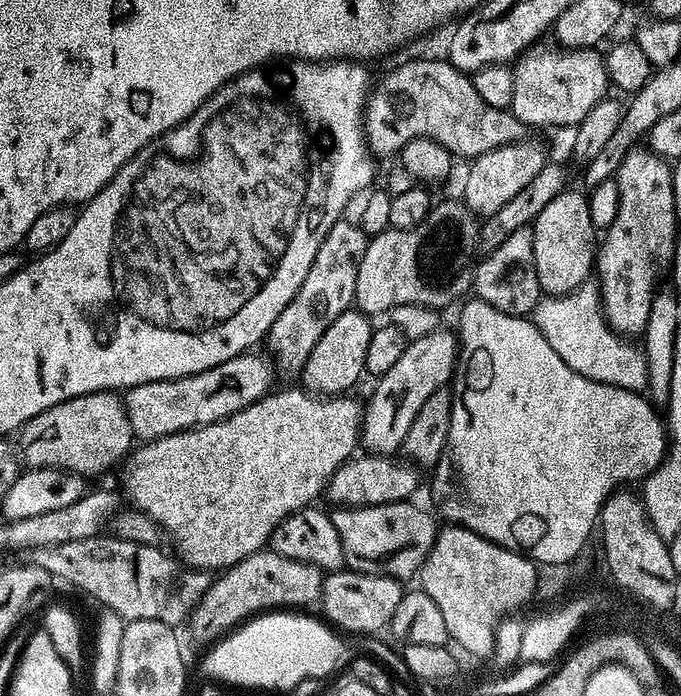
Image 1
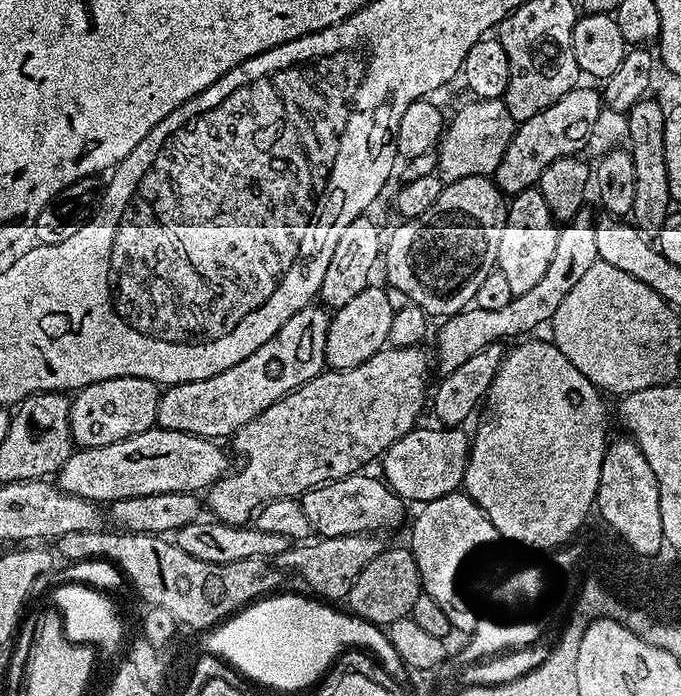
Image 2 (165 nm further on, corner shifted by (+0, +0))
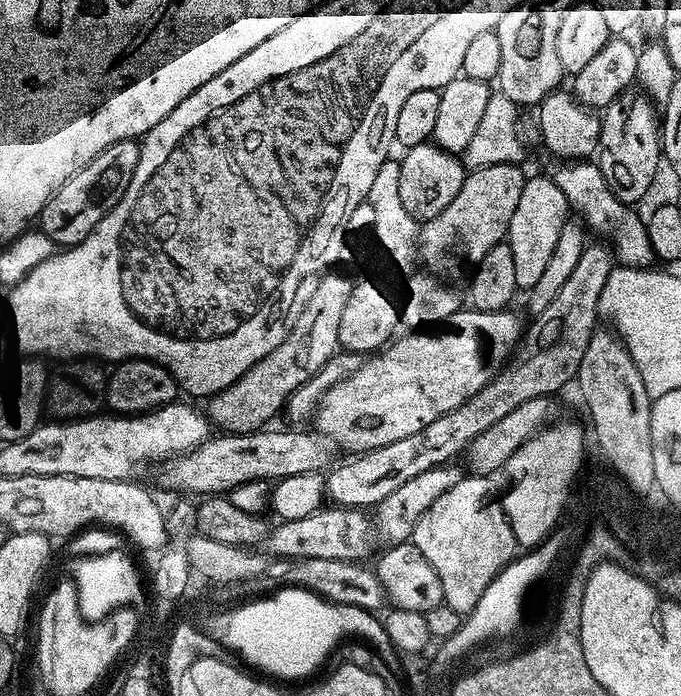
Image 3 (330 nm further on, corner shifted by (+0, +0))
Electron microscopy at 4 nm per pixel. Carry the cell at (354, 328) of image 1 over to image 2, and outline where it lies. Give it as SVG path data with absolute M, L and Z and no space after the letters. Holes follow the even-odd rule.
M369 286L363 288L350 302L331 313L326 330L326 354L324 363L329 369L357 368L362 366L374 354L378 354L388 344L390 322L394 303L380 288Z

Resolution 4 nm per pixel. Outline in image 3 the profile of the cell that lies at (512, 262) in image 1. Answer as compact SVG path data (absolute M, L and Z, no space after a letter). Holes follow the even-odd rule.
M529 175L522 186L522 194L518 197L514 218L510 218L506 237L506 243L514 253L514 282L517 289L526 290L530 286L537 285L538 278L545 272L545 267L553 256L558 234L561 233L562 226L568 219L570 219L570 209L566 202L566 194L558 190L551 175Z

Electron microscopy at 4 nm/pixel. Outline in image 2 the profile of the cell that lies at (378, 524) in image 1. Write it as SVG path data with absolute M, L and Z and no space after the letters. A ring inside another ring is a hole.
M357 474L329 484L320 484L299 497L302 510L310 518L317 537L380 534L383 528L396 528L404 520L405 501L392 491L379 475Z

